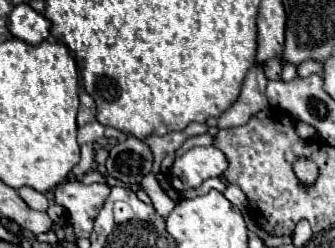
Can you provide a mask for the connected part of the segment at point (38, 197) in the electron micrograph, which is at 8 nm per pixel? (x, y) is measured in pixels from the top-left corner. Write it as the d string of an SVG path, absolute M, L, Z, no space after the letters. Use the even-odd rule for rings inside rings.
M21 187L17 191L21 195L21 199L31 207L31 209L37 209L37 211L45 211L47 209L47 197L31 187Z

